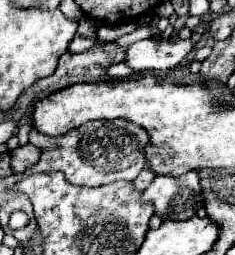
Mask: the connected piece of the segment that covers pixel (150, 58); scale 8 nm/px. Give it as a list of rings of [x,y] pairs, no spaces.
[[[141,40],[127,46],[125,64],[143,72],[165,72],[179,66],[191,48],[191,40]]]

